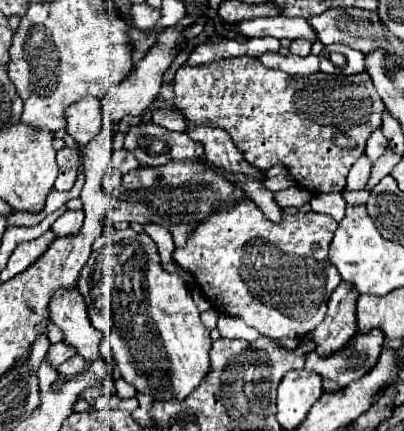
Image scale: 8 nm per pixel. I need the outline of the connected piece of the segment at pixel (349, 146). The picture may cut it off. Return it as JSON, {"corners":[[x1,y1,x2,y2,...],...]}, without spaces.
{"corners":[[254,56,224,58,202,66,182,66,174,78,174,106,194,124,212,122,214,126,226,128,250,164,268,170,270,166,282,162,296,184,306,188,310,194,342,192,350,166,364,154,370,134,382,126,384,102,374,90,368,72,348,78,330,76,324,72,302,76,302,80,290,78,292,76,284,74,282,70,264,68]]}

